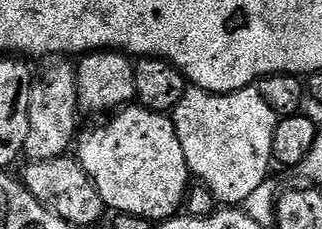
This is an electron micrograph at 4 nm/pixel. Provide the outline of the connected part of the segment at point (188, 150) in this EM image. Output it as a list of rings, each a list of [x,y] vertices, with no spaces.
[[[189,86],[185,92],[185,95],[181,98],[177,108],[175,108],[171,113],[171,119],[174,124],[174,130],[177,132],[177,138],[181,143],[182,151],[185,154],[185,160],[187,164],[188,171],[196,178],[202,185],[206,187],[207,190],[211,192],[214,196],[214,200],[218,205],[225,208],[235,208],[244,205],[249,196],[253,194],[261,186],[263,182],[268,181],[269,168],[273,166],[272,159],[272,144],[273,144],[273,133],[276,132],[276,124],[278,122],[278,114],[273,112],[273,108],[269,107],[261,97],[261,92],[258,87],[247,86],[245,89],[239,89],[237,92],[231,94],[213,94],[209,93],[207,90],[203,90],[199,87]]]

